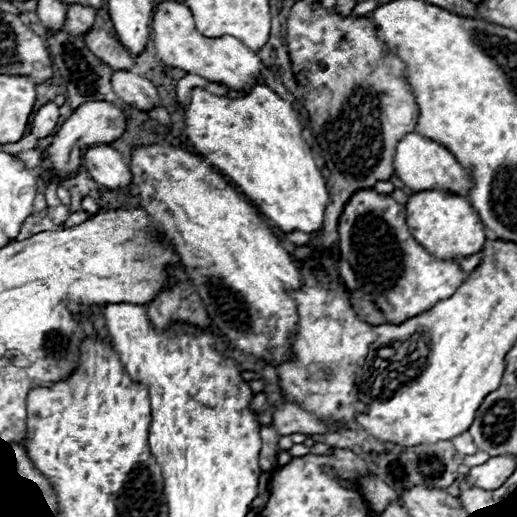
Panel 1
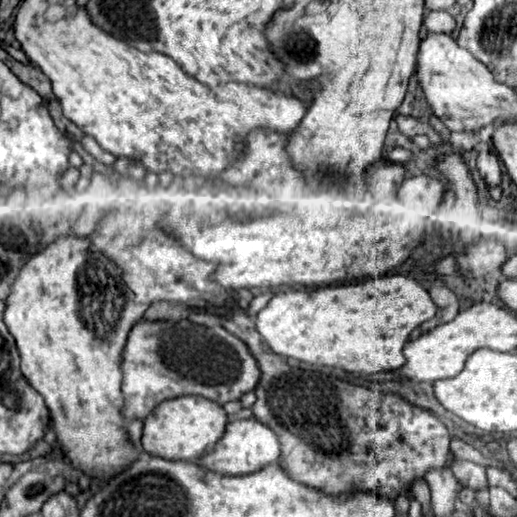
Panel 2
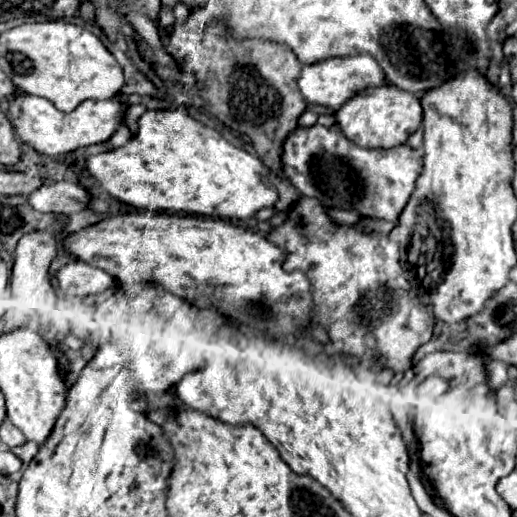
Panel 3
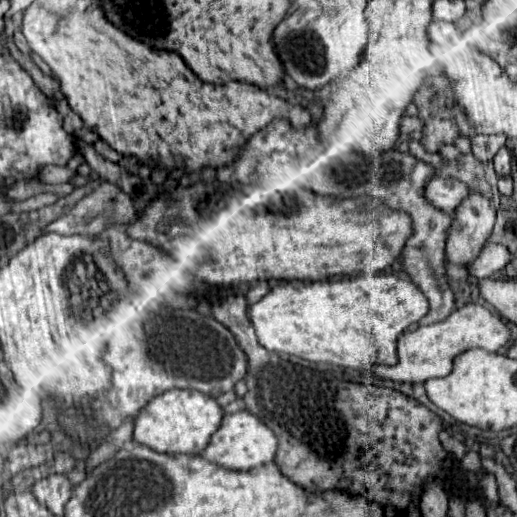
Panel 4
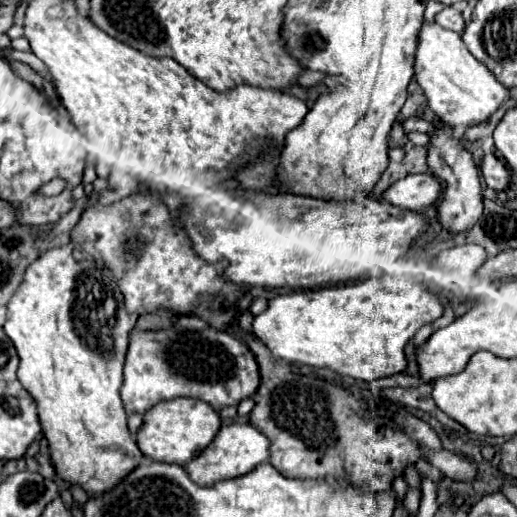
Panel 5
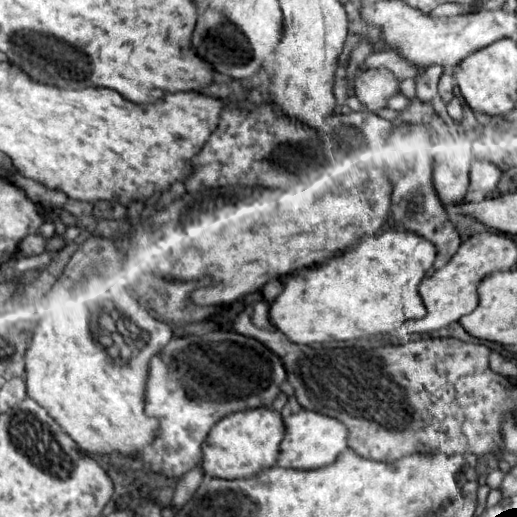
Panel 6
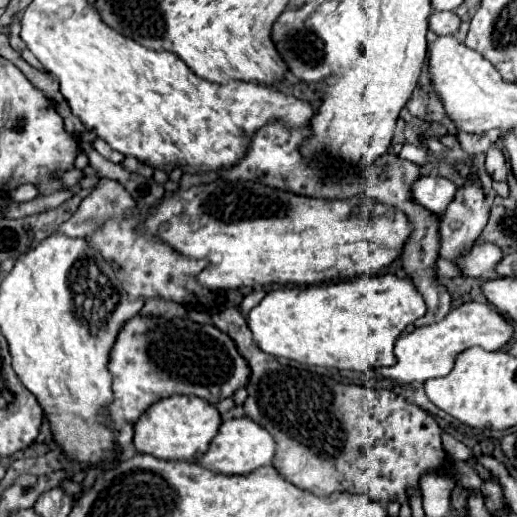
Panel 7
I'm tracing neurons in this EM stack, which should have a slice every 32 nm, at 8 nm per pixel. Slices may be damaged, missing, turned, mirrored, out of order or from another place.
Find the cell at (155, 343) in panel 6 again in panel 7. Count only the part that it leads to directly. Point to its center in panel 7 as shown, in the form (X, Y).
(61, 306)

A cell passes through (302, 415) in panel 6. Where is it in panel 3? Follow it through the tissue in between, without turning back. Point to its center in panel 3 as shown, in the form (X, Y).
(328, 82)

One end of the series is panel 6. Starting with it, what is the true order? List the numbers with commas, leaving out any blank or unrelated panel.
6, 4, 7, 2, 1, 5, 3

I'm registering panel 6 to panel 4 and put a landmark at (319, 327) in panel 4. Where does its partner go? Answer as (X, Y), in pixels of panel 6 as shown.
(341, 306)

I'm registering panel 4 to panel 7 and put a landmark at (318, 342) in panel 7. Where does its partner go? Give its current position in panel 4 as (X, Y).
(320, 339)

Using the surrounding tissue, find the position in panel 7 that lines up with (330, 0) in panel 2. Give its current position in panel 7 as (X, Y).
(338, 0)

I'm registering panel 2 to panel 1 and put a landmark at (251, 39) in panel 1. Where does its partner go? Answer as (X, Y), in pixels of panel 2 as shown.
(446, 385)

